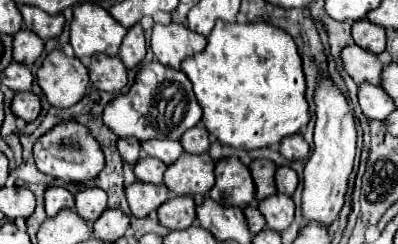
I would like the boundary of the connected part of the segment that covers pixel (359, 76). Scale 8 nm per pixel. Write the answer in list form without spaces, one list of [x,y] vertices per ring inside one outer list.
[[[346,45],[340,53],[344,71],[354,79],[356,85],[360,83],[372,83],[380,85],[380,71],[382,63],[374,53],[368,53],[366,49],[360,49],[358,45]]]

